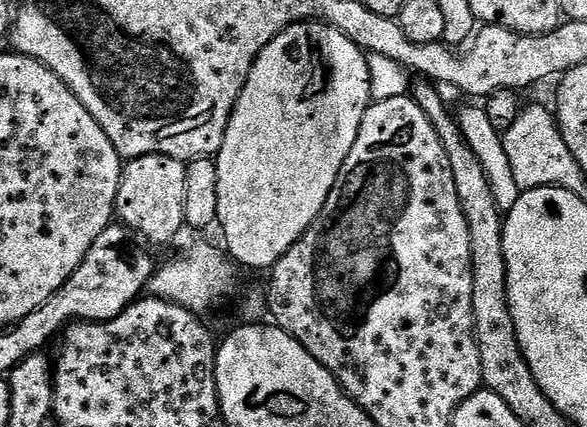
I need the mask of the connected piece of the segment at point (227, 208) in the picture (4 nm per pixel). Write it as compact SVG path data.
M321 21L293 23L290 27L284 28L263 49L260 57L256 57L256 61L246 78L244 89L234 106L232 117L228 121L228 129L224 133L224 145L216 156L218 180L220 181L220 205L218 206L217 226L219 228L222 227L223 233L226 234L224 247L234 259L235 257L238 258L240 262L248 267L273 268L280 256L288 253L290 246L314 224L320 209L324 209L324 201L328 201L328 193L332 193L332 189L340 177L340 169L344 165L348 153L352 153L352 145L356 145L358 130L364 121L364 113L370 107L371 102L367 52L352 42L343 31L331 26L329 23Z

